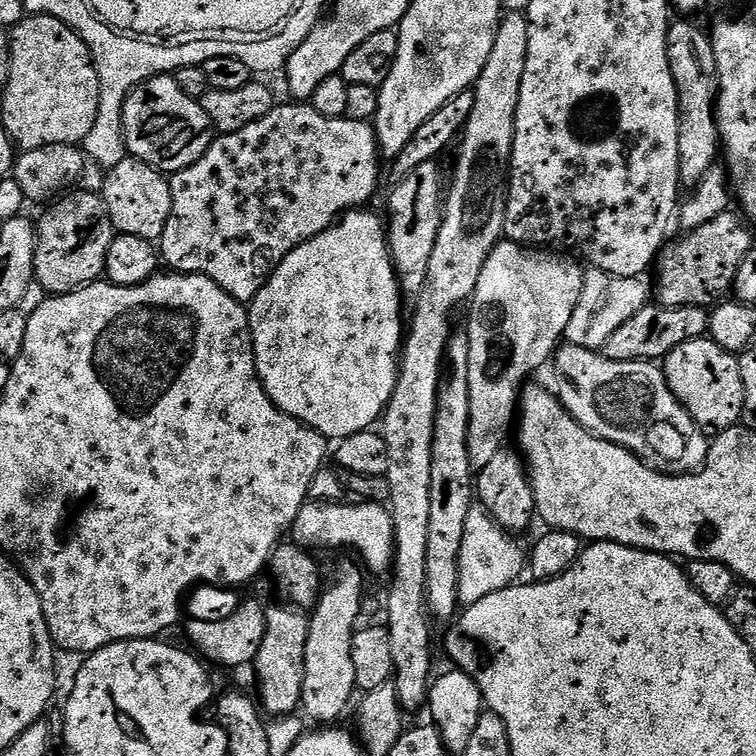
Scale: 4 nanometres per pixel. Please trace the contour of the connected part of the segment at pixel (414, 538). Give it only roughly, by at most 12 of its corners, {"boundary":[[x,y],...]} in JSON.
{"boundary":[[527,15],[474,85],[382,417],[398,702],[427,705],[430,462],[444,353],[504,236]]}

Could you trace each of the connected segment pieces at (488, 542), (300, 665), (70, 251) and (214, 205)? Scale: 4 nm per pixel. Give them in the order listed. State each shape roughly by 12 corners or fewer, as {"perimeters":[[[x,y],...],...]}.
{"perimeters":[[[478,502],[458,550],[461,605],[521,579],[526,552]],[[266,610],[252,663],[274,718],[301,705],[309,617]],[[69,191],[36,224],[45,293],[103,277],[114,235],[103,195]],[[304,102],[171,177],[158,252],[251,302],[380,184],[366,120]]]}

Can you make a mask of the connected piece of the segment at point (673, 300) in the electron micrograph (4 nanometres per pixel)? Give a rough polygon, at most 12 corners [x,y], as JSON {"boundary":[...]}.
{"boundary":[[729,210],[685,231],[654,265],[665,308],[715,305],[754,246]]}

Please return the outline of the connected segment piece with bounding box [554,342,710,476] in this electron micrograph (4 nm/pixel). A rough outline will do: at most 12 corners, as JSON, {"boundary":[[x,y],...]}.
{"boundary":[[564,342],[560,402],[667,476],[709,437],[659,363]]}

